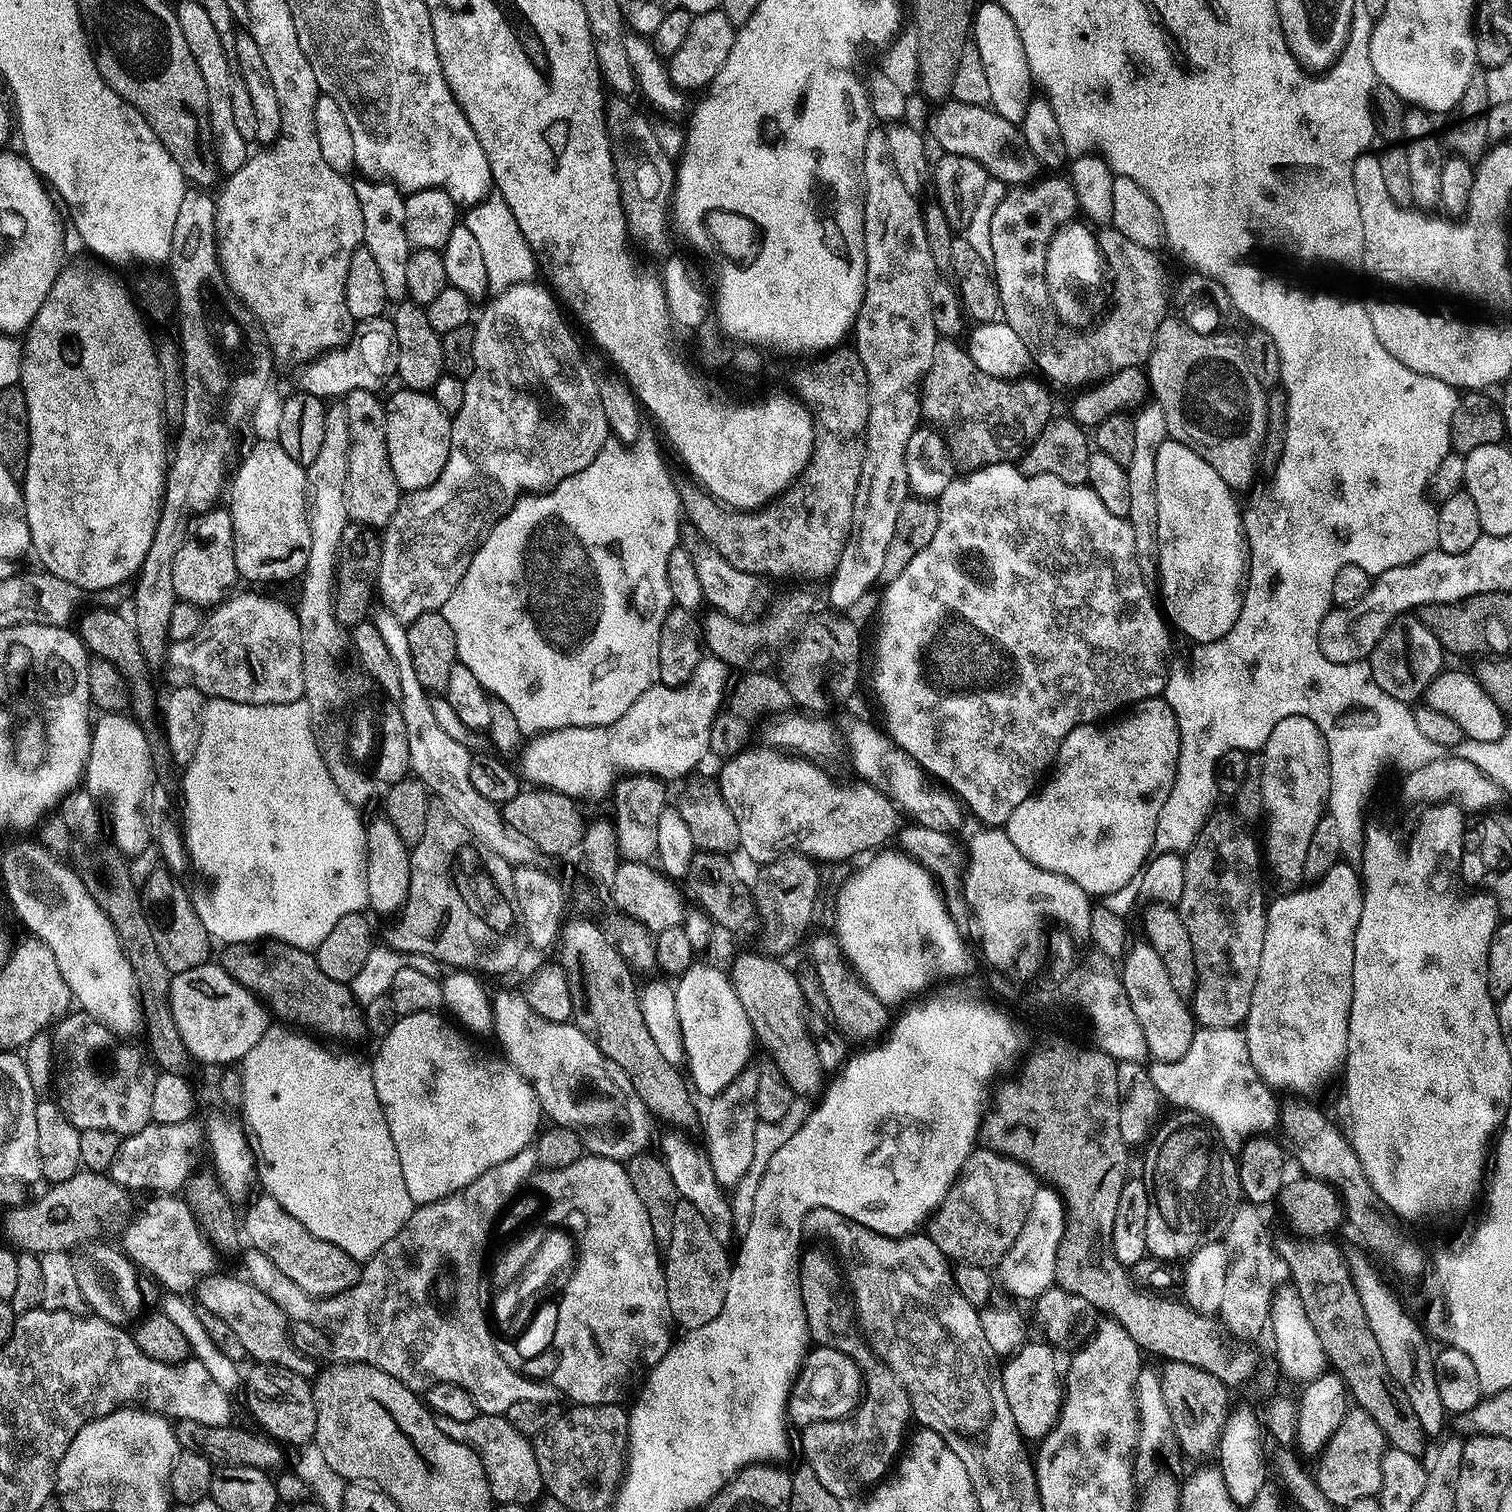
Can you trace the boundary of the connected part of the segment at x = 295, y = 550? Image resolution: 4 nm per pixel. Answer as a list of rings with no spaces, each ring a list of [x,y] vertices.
[[[279,439],[260,440],[244,456],[244,461],[240,465],[235,465],[230,476],[230,491],[227,493],[228,504],[226,511],[232,515],[232,537],[234,538],[234,562],[236,563],[236,575],[248,580],[292,580],[303,577],[304,567],[310,558],[310,522],[308,521],[308,473],[305,465],[294,462],[286,450],[282,450]]]

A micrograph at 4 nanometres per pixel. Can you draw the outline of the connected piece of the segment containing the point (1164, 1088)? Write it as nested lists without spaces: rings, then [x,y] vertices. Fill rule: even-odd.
[[[1197,1027],[1194,1037],[1191,1038],[1190,1047],[1186,1050],[1185,1054],[1180,1059],[1176,1059],[1174,1062],[1160,1062],[1153,1061],[1149,1065],[1149,1072],[1151,1074],[1151,1082],[1154,1083],[1155,1089],[1158,1090],[1161,1099],[1172,1104],[1171,1107],[1181,1111],[1194,1112],[1205,1117],[1209,1124],[1215,1129],[1217,1136],[1219,1137],[1221,1144],[1228,1149],[1228,1151],[1237,1151],[1241,1144],[1245,1142],[1251,1136],[1265,1135],[1271,1133],[1278,1124],[1279,1121],[1279,1103],[1275,1100],[1275,1093],[1273,1089],[1261,1079],[1257,1070],[1254,1068],[1254,1064],[1250,1059],[1249,1046],[1246,1045],[1246,1038],[1243,1029],[1240,1028],[1201,1028]]]

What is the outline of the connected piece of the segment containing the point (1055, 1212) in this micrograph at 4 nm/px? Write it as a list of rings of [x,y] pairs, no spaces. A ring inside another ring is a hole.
[[[1052,1186],[1037,1187],[1034,1206],[1030,1206],[1026,1226],[1022,1228],[1022,1234],[998,1265],[1000,1280],[1010,1295],[1032,1302],[1056,1284],[1056,1259],[1064,1238],[1065,1225],[1066,1209],[1063,1196]]]

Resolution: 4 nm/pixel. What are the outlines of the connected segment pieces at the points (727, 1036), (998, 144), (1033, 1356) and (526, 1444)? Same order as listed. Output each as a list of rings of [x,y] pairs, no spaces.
[[[694,960],[674,987],[684,1062],[691,1087],[698,1096],[716,1097],[751,1063],[756,1043],[750,1020],[734,992],[731,977],[708,962]]]
[[[951,98],[937,104],[940,105],[933,110],[932,117],[928,120],[928,128],[932,131],[931,143],[936,143],[941,148],[941,153],[974,158],[988,171],[993,181],[1001,180],[1004,186],[1027,184],[1037,175],[1038,163],[1035,157],[1029,152],[1020,152],[1021,146],[1025,144],[1023,137],[1016,140],[1021,129],[1017,128],[1012,132],[1015,124],[1008,128],[1010,122],[1004,124],[1006,118],[1002,117],[996,120],[998,114],[988,106],[962,104]]]
[[[1025,1343],[1023,1348],[1011,1353],[999,1369],[1002,1390],[1006,1392],[1006,1403],[1010,1414],[1014,1414],[1016,1429],[1025,1441],[1039,1442],[1056,1424],[1062,1403],[1062,1372],[1056,1369],[1057,1353],[1047,1343]]]
[[[478,1414],[470,1418],[470,1422],[454,1422],[454,1418],[436,1416],[436,1425],[442,1434],[454,1438],[454,1442],[462,1442],[473,1448],[480,1456],[485,1474],[488,1475],[488,1489],[496,1504],[523,1504],[532,1506],[545,1495],[544,1483],[542,1482],[542,1470],[538,1470],[538,1458],[532,1449],[532,1440],[522,1435],[508,1420],[507,1415],[489,1416]]]

